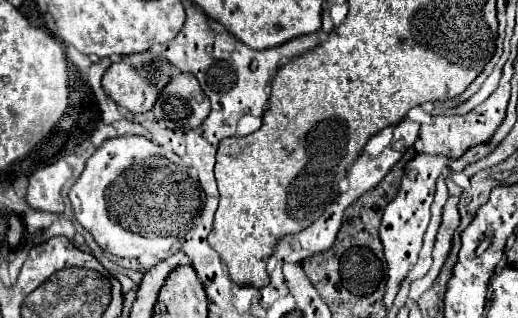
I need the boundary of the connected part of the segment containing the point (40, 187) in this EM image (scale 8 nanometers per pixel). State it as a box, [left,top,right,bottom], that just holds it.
[26,160,72,214]

